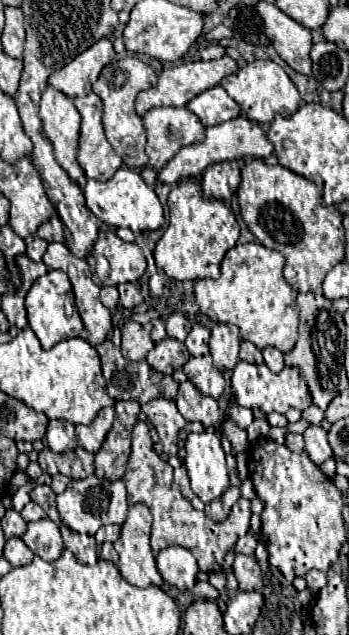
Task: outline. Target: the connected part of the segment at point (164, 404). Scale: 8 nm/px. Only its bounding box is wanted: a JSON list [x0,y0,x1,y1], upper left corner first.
[142,399,186,455]

